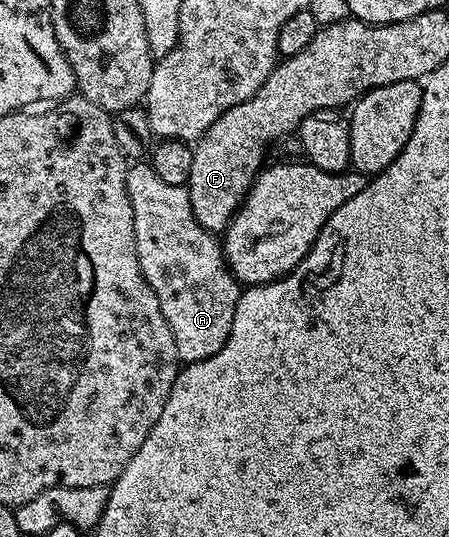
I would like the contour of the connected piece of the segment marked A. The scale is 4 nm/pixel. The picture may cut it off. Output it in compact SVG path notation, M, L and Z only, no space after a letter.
M135 162L128 167L127 189L133 206L133 234L137 238L141 274L145 274L145 282L149 282L153 294L157 294L157 302L161 302L161 314L165 314L165 322L169 322L169 330L173 330L173 342L177 342L180 361L196 364L198 360L213 358L213 354L225 346L229 330L233 330L233 314L241 291L239 281L223 257L220 237L197 222L187 187L157 178L150 163Z

